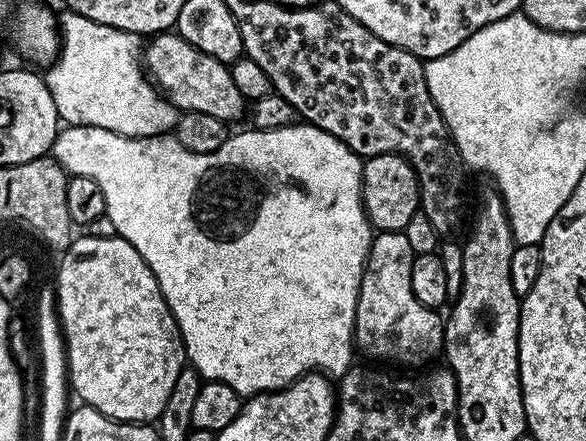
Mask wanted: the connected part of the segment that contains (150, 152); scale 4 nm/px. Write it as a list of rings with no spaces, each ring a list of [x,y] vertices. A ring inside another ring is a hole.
[[[298,122],[280,128],[279,130],[248,130],[249,132],[241,132],[238,136],[230,135],[214,153],[199,154],[192,153],[177,141],[173,134],[155,136],[155,137],[125,137],[111,130],[89,128],[87,125],[75,125],[73,127],[65,126],[54,135],[53,146],[51,149],[52,159],[56,160],[70,176],[86,176],[87,178],[95,178],[95,182],[99,184],[102,191],[99,197],[100,203],[103,205],[104,215],[109,216],[111,222],[115,224],[117,235],[124,238],[127,242],[131,242],[131,246],[135,246],[135,250],[139,250],[139,254],[149,263],[151,274],[155,274],[155,282],[159,282],[159,290],[163,294],[163,298],[167,302],[167,306],[171,310],[171,314],[175,318],[175,322],[179,326],[179,334],[185,343],[185,359],[194,370],[201,375],[202,381],[223,382],[227,386],[231,386],[231,390],[235,390],[243,398],[250,396],[258,396],[260,392],[275,392],[285,389],[294,380],[301,379],[302,376],[316,370],[330,378],[340,378],[354,367],[355,345],[353,342],[353,331],[355,330],[355,310],[359,302],[359,286],[363,282],[363,274],[365,273],[365,263],[369,257],[369,248],[373,244],[375,229],[369,223],[369,219],[365,216],[365,207],[363,206],[363,198],[361,197],[361,166],[362,157],[356,156],[352,150],[343,142],[339,142],[339,138],[335,138],[331,134],[327,134],[323,130],[319,130],[314,124]]]

